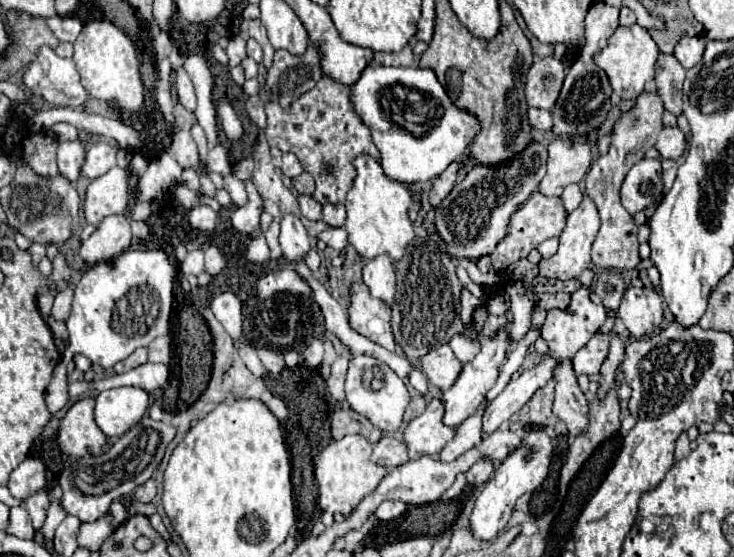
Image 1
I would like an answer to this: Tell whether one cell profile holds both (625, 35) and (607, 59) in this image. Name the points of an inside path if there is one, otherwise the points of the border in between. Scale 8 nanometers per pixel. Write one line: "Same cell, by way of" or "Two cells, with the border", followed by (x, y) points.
Same cell, by way of (620, 49)

